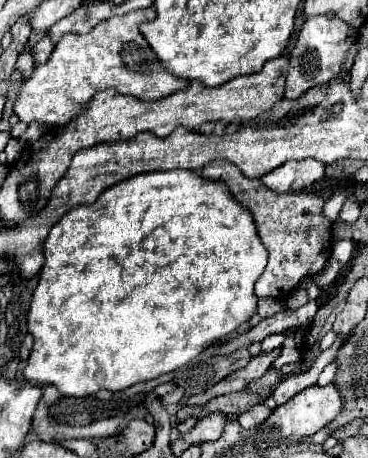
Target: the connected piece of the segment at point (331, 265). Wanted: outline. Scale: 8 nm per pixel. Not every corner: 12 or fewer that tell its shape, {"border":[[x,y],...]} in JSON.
{"border":[[331,258],[317,276],[317,286],[327,286],[337,278],[341,264]]}

